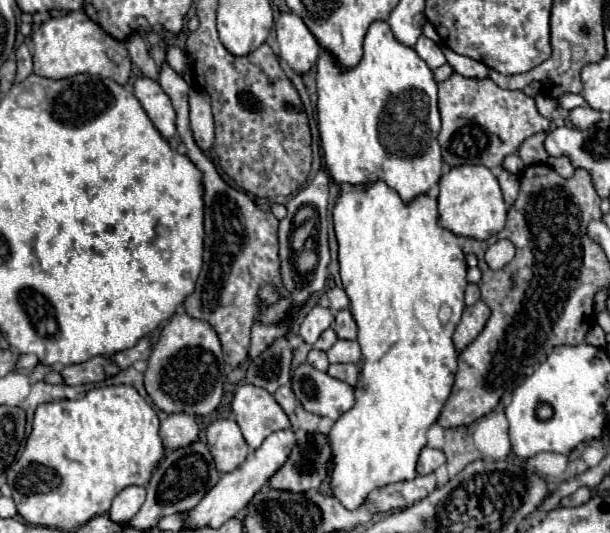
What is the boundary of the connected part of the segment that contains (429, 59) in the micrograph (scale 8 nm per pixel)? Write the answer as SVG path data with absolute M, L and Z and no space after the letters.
M419 36L417 44L415 44L415 52L427 62L427 66L431 70L435 70L435 68L445 64L445 56L443 56L441 48L433 40L429 40L427 36Z

